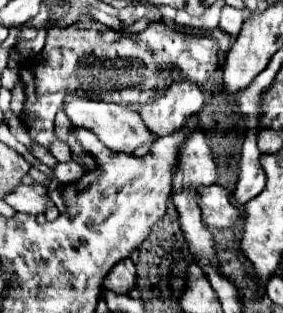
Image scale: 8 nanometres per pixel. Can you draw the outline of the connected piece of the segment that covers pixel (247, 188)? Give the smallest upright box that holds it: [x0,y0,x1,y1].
[235,130,265,204]

